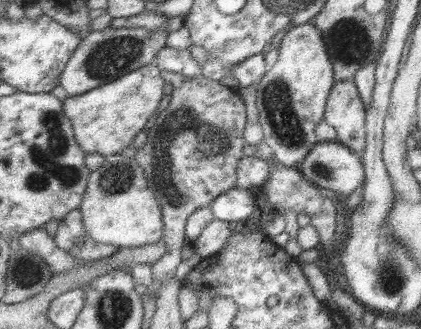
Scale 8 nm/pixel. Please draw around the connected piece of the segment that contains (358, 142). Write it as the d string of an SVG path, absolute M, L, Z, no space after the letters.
M353 79L336 80L326 104L324 120L337 131L337 142L358 153L360 161L366 149L366 113L357 83Z

